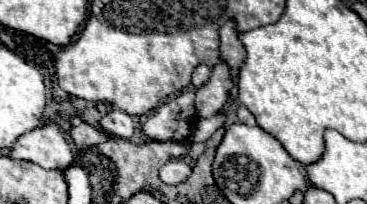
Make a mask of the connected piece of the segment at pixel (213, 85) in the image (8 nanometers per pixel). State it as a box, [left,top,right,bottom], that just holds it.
[196,60,234,118]

